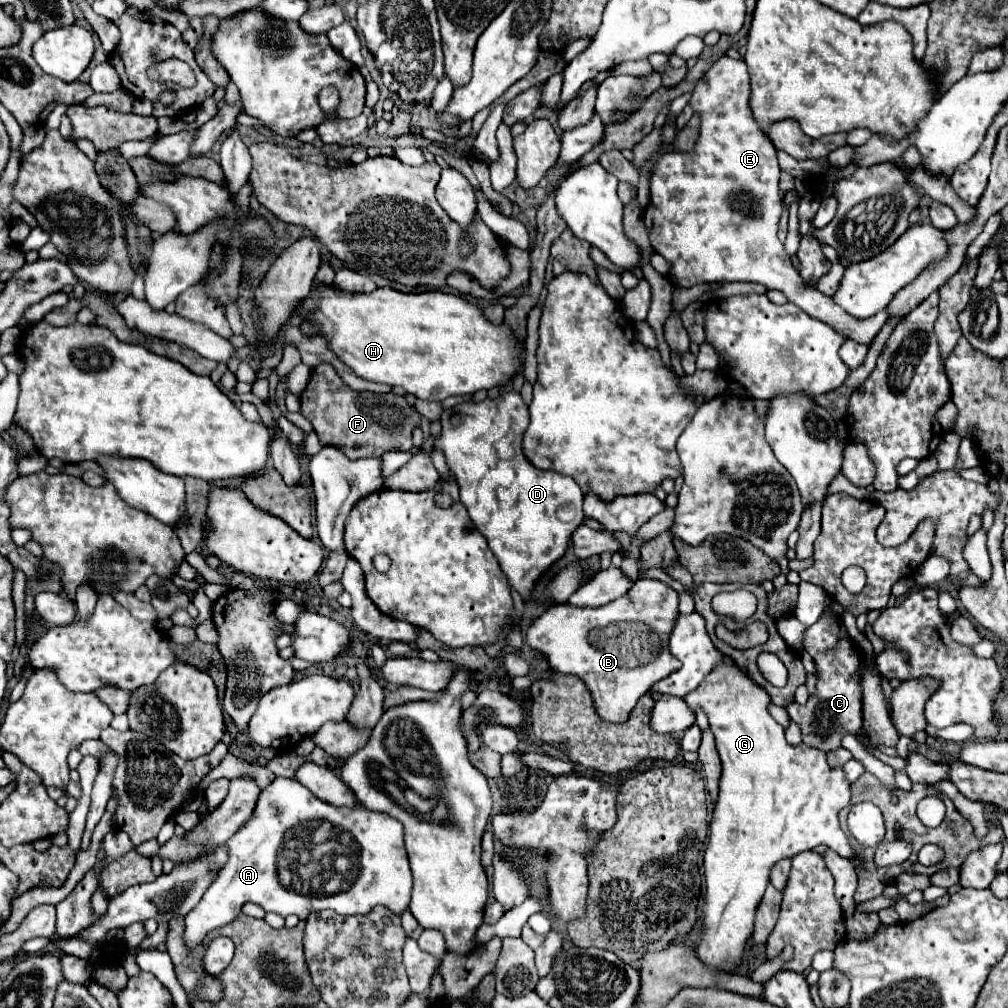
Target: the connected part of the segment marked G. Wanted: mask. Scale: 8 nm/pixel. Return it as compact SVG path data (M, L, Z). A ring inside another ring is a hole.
M725 659L717 665L705 681L685 695L685 703L691 711L701 707L707 717L711 731L717 741L717 751L721 757L721 781L719 781L719 797L713 809L711 819L711 835L703 855L703 871L705 871L705 905L701 919L701 941L697 943L699 961L713 971L733 973L735 967L743 959L743 949L755 927L755 907L759 907L759 899L763 899L763 891L767 889L771 867L781 859L795 857L803 851L811 851L817 845L829 845L841 857L855 861L861 855L853 849L847 835L839 827L839 811L849 805L851 799L851 781L847 779L843 767L831 769L827 763L825 751L817 747L789 745L783 735L783 727L769 715L769 695L757 683L753 683L747 673L739 671L731 659Z

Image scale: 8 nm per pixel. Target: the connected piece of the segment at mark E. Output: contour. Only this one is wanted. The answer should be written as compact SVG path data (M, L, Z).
M723 55L697 83L689 105L701 113L701 133L689 153L663 153L655 165L651 177L651 205L643 209L643 223L649 231L649 241L653 251L661 253L671 267L671 283L677 287L693 287L707 281L751 281L761 283L767 289L777 289L785 297L799 305L809 317L821 319L823 323L835 327L841 335L861 345L869 345L879 329L887 321L887 311L879 311L871 319L855 319L847 315L831 297L823 295L813 287L805 287L797 269L791 265L783 243L777 239L777 223L783 209L783 199L779 191L779 163L771 141L759 131L751 109L749 109L749 71L743 59L735 61Z

